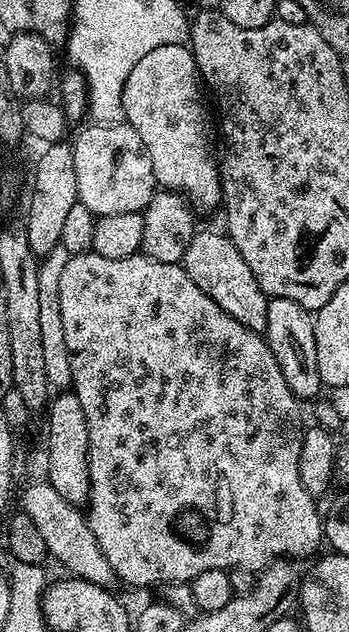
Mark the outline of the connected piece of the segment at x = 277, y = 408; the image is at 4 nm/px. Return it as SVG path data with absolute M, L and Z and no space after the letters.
M91 250L69 255L66 268L62 271L62 278L59 279L58 303L62 314L63 333L66 336L66 349L69 351L70 370L72 371L70 388L82 404L83 413L86 414L86 425L89 427L90 492L86 503L88 525L94 534L94 538L98 538L98 546L102 550L106 562L110 562L117 581L123 582L125 580L126 583L133 584L136 588L153 587L155 589L163 584L187 584L194 578L198 578L198 574L206 574L206 570L223 568L225 570L239 570L256 574L267 568L277 558L296 558L292 556L300 555L313 555L312 557L315 557L317 555L316 547L322 544L324 540L322 512L321 509L320 512L316 509L317 501L306 490L306 486L302 486L302 478L298 474L298 454L302 454L302 438L306 431L306 424L300 421L302 404L301 401L296 399L296 395L292 393L290 386L286 386L286 378L282 378L282 370L270 350L267 339L261 333L242 326L242 322L230 318L230 314L226 314L226 310L222 310L222 306L218 306L218 302L214 302L214 298L206 298L206 294L202 294L202 290L198 290L198 286L194 286L189 269L181 268L179 264L158 262L154 258L143 254L127 256L121 260L118 258L102 258L102 254Z

